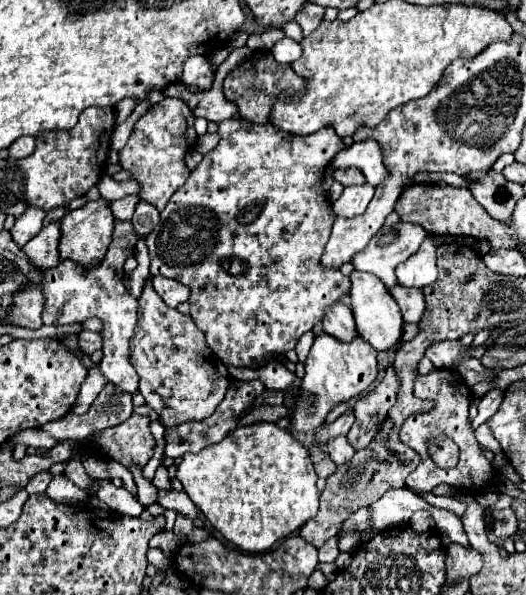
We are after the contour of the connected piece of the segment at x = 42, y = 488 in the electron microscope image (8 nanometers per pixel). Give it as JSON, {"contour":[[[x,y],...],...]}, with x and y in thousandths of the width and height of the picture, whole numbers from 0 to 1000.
{"contour":[[[86,790],[86,793],[74,793],[70,800],[63,800],[63,803],[55,808],[48,824],[59,830],[82,830],[86,829],[89,818],[93,817],[93,810],[82,810],[82,807],[89,807],[82,797],[93,797],[93,810],[97,810],[97,803],[101,803],[101,797],[93,793],[93,790]]]}

